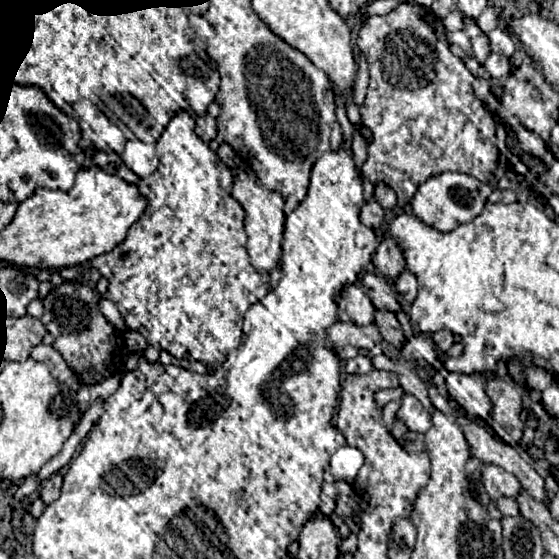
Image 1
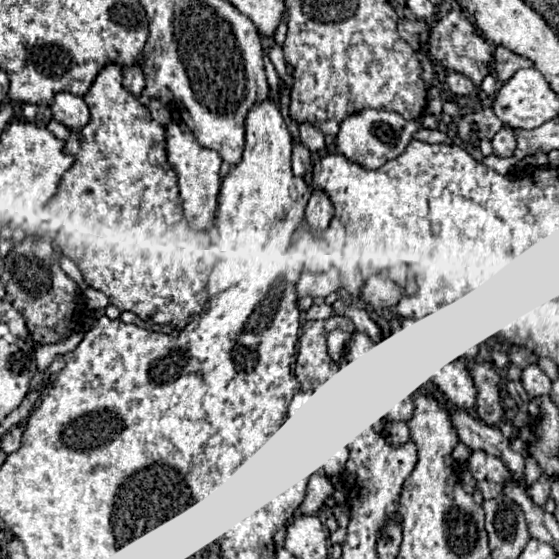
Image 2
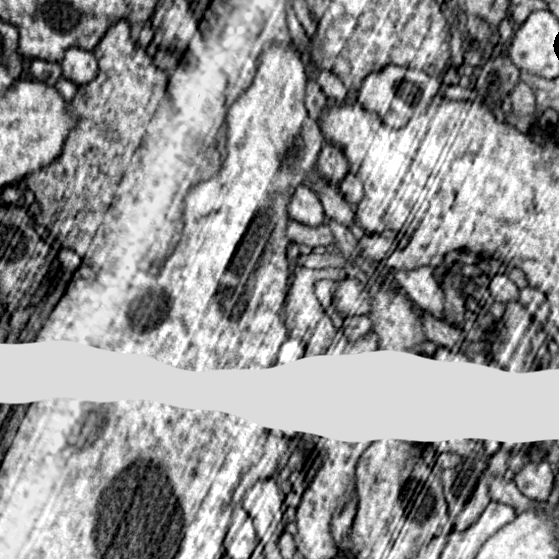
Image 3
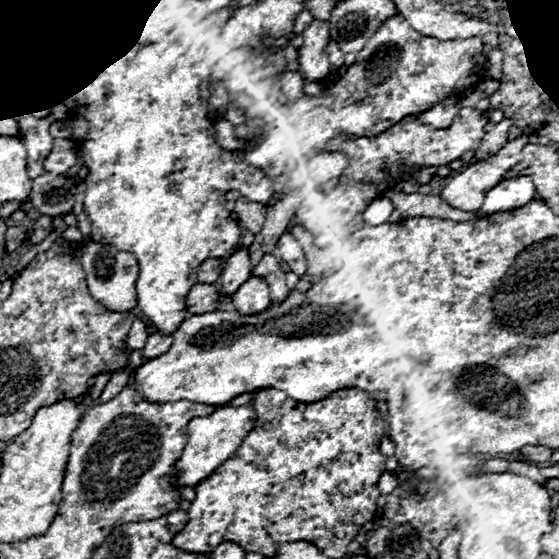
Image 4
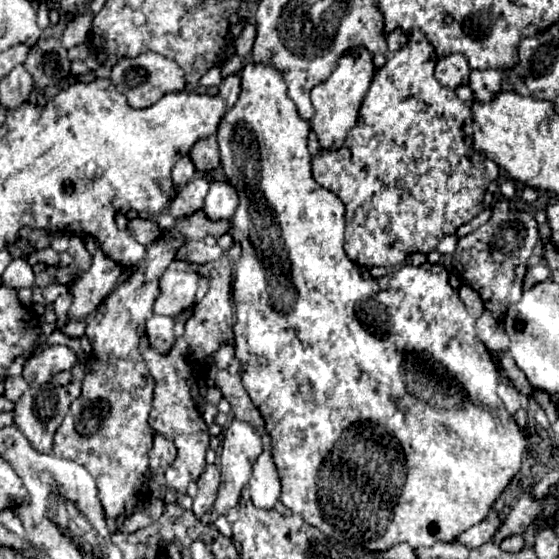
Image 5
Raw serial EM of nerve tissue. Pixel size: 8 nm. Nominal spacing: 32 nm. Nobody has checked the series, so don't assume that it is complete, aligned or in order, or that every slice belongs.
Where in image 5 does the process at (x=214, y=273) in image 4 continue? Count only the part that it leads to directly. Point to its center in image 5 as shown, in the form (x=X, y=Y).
(x=182, y=172)

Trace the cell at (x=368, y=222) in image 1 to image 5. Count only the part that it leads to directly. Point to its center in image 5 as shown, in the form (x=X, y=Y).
(x=229, y=87)

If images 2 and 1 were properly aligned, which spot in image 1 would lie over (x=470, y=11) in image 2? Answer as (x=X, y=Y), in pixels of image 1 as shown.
(x=539, y=61)

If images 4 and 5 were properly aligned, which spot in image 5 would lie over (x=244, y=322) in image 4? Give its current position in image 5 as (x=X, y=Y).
(x=243, y=182)

